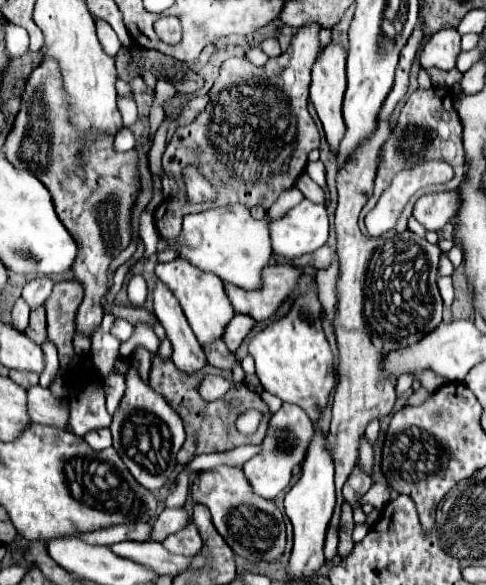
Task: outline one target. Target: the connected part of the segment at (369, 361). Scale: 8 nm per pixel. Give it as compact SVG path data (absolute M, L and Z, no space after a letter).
M416 26L412 32L412 40L400 52L400 64L396 70L396 82L384 108L380 112L380 128L376 128L376 136L368 140L368 148L348 164L348 168L340 168L336 176L338 184L338 208L336 208L336 236L338 236L338 264L340 264L340 280L338 280L338 310L334 320L334 332L340 350L340 382L334 396L332 406L332 424L328 436L328 448L332 448L335 467L336 506L326 532L324 554L326 558L336 556L340 526L340 504L344 502L342 489L352 466L359 459L358 442L364 434L364 428L370 420L380 420L390 414L396 402L396 386L394 378L384 372L384 362L390 352L404 348L408 344L418 342L422 336L436 330L442 322L442 298L436 286L436 268L440 258L440 248L430 244L428 240L416 236L406 230L404 234L396 234L392 238L366 238L358 228L358 214L372 196L372 180L376 172L376 160L380 156L380 148L390 132L390 114L398 100L408 90L408 72L412 60L422 42L422 26Z

